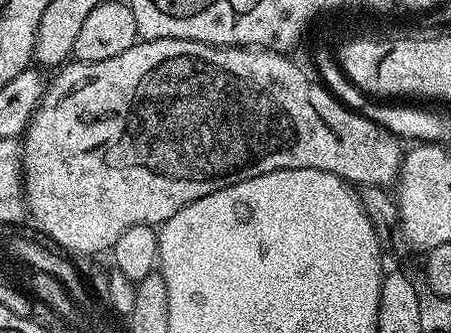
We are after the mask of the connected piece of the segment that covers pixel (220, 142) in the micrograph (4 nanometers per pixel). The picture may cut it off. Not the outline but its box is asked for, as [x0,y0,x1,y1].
[21,39,405,255]

